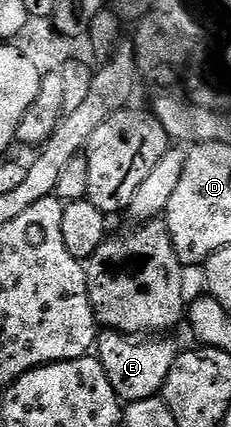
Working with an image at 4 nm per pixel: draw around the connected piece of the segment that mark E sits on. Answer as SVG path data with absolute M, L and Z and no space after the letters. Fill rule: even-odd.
M106 329L97 335L96 357L104 368L108 384L112 384L112 392L126 404L159 397L168 372L179 356L180 346L170 336L146 336L135 340L117 329Z

